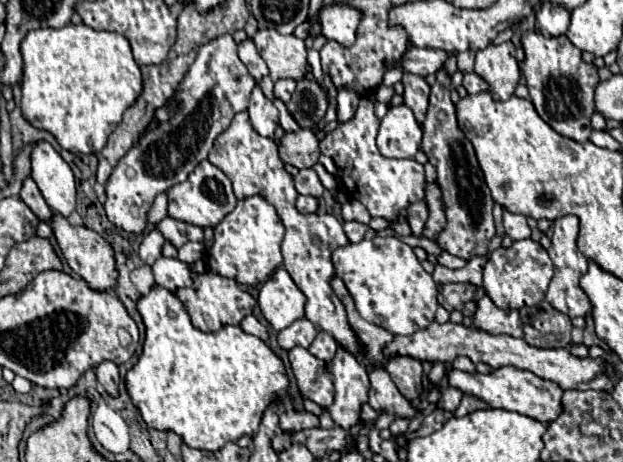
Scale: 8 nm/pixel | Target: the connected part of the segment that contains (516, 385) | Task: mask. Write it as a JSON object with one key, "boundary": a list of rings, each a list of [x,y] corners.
{"boundary":[[[502,366],[490,374],[482,374],[482,372],[470,374],[470,372],[462,372],[462,370],[452,368],[446,374],[446,378],[448,378],[448,384],[458,388],[462,394],[472,394],[492,408],[512,410],[512,412],[530,416],[530,418],[540,420],[540,422],[552,422],[554,418],[558,418],[558,406],[560,406],[562,390],[558,390],[558,386],[554,386],[554,382],[534,378],[534,374],[530,374],[526,370],[518,370],[514,366]]]}

